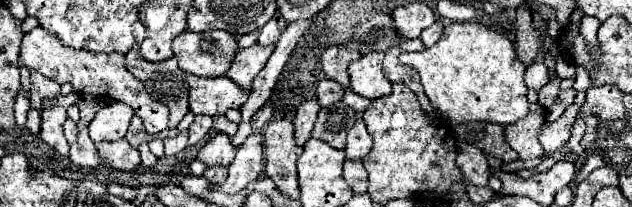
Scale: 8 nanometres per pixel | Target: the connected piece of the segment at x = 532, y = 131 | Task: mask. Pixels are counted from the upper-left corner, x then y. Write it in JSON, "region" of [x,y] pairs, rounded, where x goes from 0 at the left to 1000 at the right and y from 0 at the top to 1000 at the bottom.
{"region":[[[839,502],[839,541],[832,570],[797,618],[801,686],[820,734],[826,773],[861,754],[861,725],[851,676],[861,589],[864,589],[864,531],[854,502]]]}

